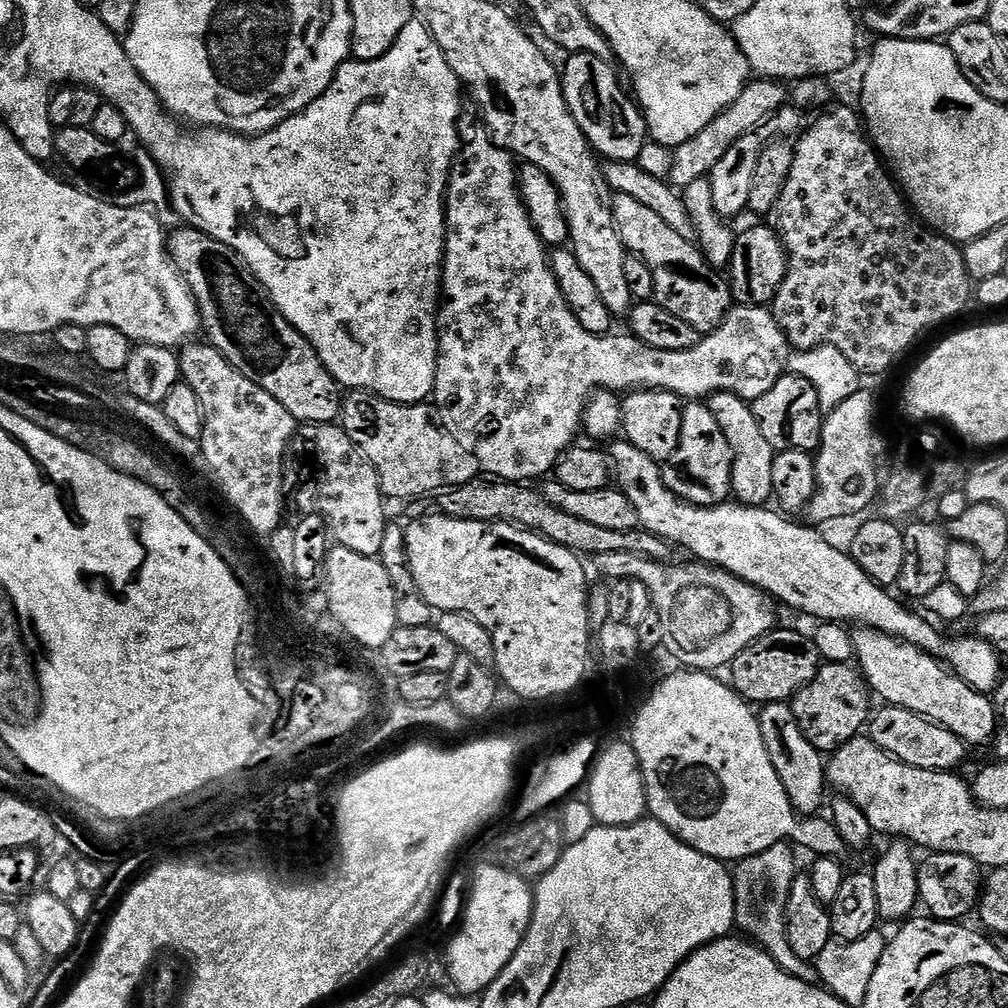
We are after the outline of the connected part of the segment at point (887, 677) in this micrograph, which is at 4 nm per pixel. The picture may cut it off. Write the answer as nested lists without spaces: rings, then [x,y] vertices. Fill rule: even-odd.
[[[860,628],[852,632],[852,641],[856,647],[855,659],[858,661],[859,671],[862,673],[869,689],[881,696],[885,705],[902,710],[910,710],[914,714],[933,720],[951,733],[962,738],[967,747],[988,745],[996,735],[996,709],[995,703],[982,692],[978,692],[956,677],[955,672],[949,670],[936,657],[921,648],[915,648],[895,636],[888,636],[885,632],[875,632],[872,628]]]

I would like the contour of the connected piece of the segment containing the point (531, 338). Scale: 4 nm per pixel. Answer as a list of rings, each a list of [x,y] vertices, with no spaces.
[[[487,147],[476,148],[469,156],[461,155],[452,165],[452,172],[448,175],[444,267],[440,277],[440,302],[436,313],[436,341],[438,342],[436,377],[432,387],[434,404],[443,423],[457,436],[474,445],[474,455],[481,473],[497,480],[509,482],[536,482],[532,480],[546,475],[547,472],[549,475],[555,469],[561,454],[577,443],[576,435],[581,435],[584,423],[585,405],[596,389],[604,389],[617,394],[624,394],[629,390],[659,390],[673,392],[688,402],[699,401],[701,398],[714,395],[715,392],[729,392],[751,402],[762,398],[762,394],[766,394],[766,390],[770,390],[770,386],[774,386],[774,382],[778,382],[778,378],[785,376],[790,345],[784,336],[784,331],[778,326],[775,316],[764,306],[733,307],[719,328],[701,338],[693,348],[687,348],[681,352],[654,350],[631,334],[595,336],[587,332],[582,326],[582,322],[578,322],[571,306],[566,302],[566,298],[552,273],[549,249],[546,247],[544,239],[534,230],[532,219],[528,216],[524,199],[520,196],[517,161],[512,153],[506,152],[502,148]]]

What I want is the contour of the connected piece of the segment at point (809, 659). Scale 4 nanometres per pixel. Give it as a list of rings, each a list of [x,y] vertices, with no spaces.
[[[782,628],[768,632],[761,640],[754,641],[730,665],[731,687],[753,706],[791,701],[798,690],[802,690],[816,677],[820,669],[822,661],[815,642],[800,632]]]

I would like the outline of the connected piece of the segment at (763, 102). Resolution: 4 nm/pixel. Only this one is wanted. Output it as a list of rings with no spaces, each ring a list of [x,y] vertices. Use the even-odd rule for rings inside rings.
[[[753,79],[740,97],[718,118],[714,118],[714,122],[710,122],[710,126],[702,126],[694,138],[678,145],[672,152],[672,169],[667,177],[672,188],[682,190],[690,186],[690,182],[698,182],[698,178],[709,176],[712,167],[725,156],[730,146],[734,146],[734,142],[738,142],[738,138],[746,138],[746,134],[763,128],[764,123],[775,116],[779,108],[785,107],[787,100],[784,99],[788,92],[784,88],[787,87],[779,80]]]

